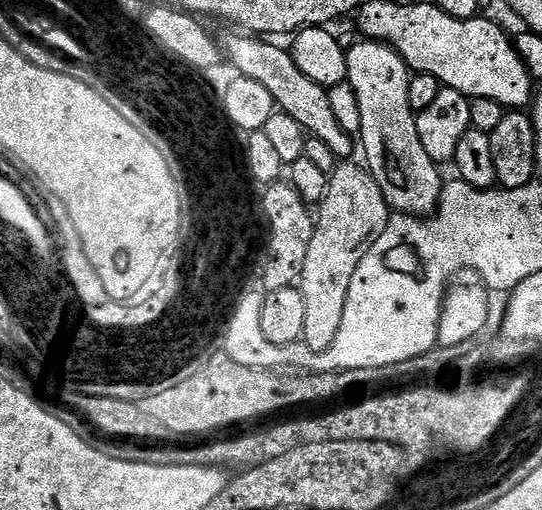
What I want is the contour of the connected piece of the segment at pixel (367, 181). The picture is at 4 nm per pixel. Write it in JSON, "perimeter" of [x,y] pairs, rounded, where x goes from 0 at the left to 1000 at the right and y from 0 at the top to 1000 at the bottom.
{"perimeter":[[[649,314],[622,324],[605,353],[605,375],[589,400],[590,429],[581,429],[572,451],[570,492],[565,494],[565,518],[557,524],[550,567],[565,596],[565,643],[559,676],[570,678],[576,694],[590,694],[624,659],[624,635],[631,635],[631,612],[638,604],[638,573],[646,573],[646,549],[668,518],[668,502],[683,494],[686,475],[714,447],[720,433],[720,406],[710,394],[686,343],[670,324],[655,325]]]}

